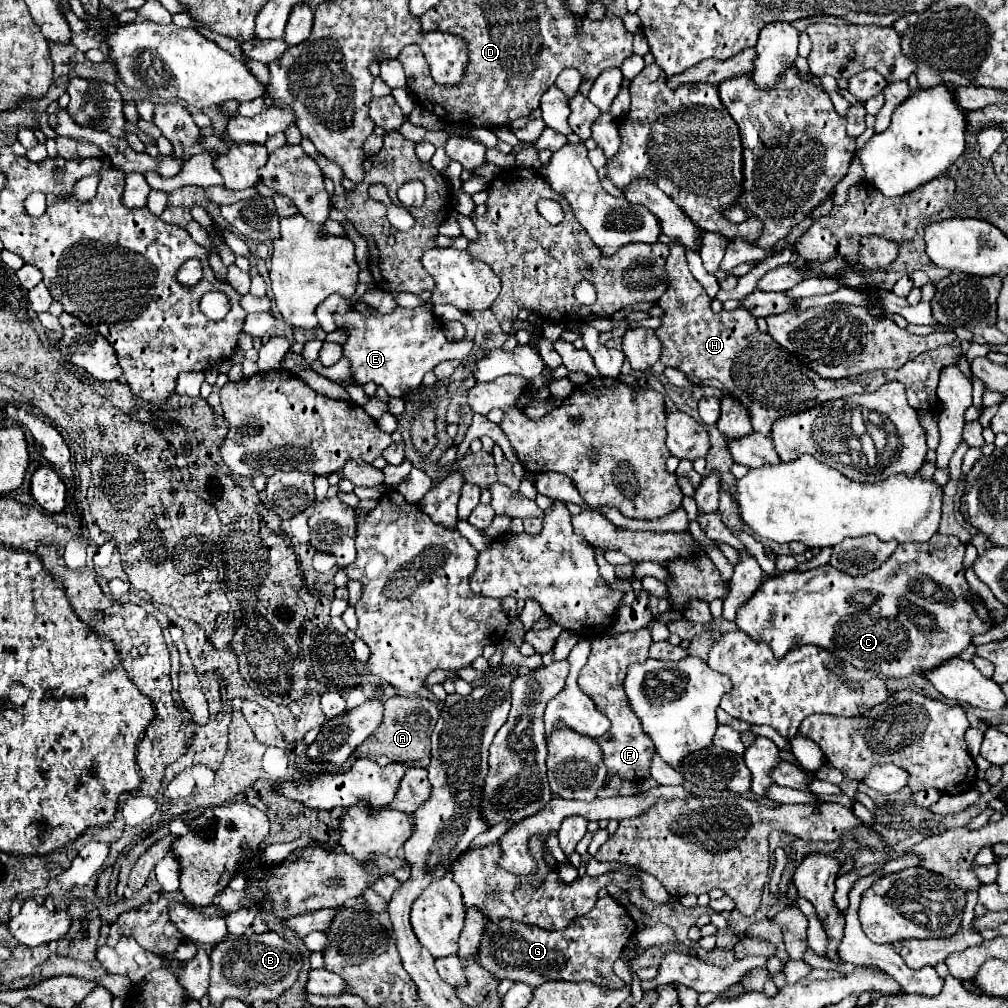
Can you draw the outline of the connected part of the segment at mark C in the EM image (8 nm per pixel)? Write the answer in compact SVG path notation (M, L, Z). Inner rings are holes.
M936 533L926 543L898 545L880 569L866 575L844 575L832 565L822 565L804 573L778 573L768 577L750 601L740 607L736 625L754 641L768 643L776 659L782 659L796 645L816 645L836 655L840 661L886 677L904 679L908 675L924 675L958 657L972 645L976 635L1000 625L990 609L986 609L988 621L976 615L976 603L984 603L984 599L968 585L962 559L964 543L954 535Z

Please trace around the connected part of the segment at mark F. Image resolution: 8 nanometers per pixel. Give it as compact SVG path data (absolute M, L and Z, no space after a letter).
M640 629L634 633L622 633L616 637L600 637L592 641L592 651L588 657L588 663L580 671L578 685L580 689L596 703L598 711L604 711L604 715L610 719L612 727L596 739L602 749L602 759L608 769L606 781L612 777L620 777L630 783L640 783L650 779L648 767L652 763L652 755L656 755L656 747L648 735L644 735L642 723L636 717L634 711L630 711L626 693L624 693L624 677L632 663L644 663L648 659L648 647L652 639L648 629Z

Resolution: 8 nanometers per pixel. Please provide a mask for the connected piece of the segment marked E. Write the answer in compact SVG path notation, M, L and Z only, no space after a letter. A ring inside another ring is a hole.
M430 301L416 309L394 307L388 315L374 309L368 313L352 309L346 315L334 315L334 321L336 327L348 335L342 345L342 355L350 359L350 371L356 383L364 385L372 381L384 387L390 397L400 397L404 391L420 387L422 377L442 361L464 361L474 347L470 341L456 343L444 337L442 323L436 321Z

